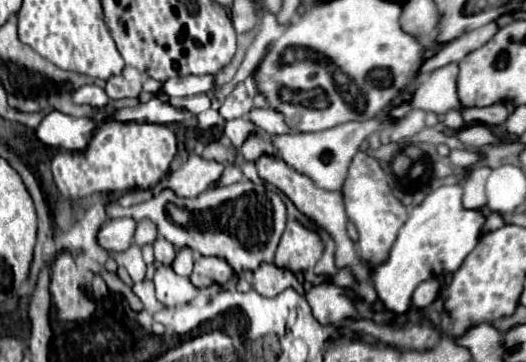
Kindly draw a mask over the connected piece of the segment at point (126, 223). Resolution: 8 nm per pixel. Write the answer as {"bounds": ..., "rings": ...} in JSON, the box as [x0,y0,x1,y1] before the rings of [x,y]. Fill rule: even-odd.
{"bounds":[98,217,134,251],"rings":[[[128,217],[122,219],[110,219],[106,221],[98,231],[98,245],[106,251],[126,251],[132,243],[134,235],[134,221]]]}

